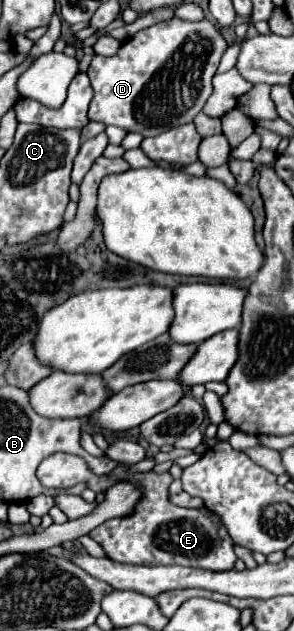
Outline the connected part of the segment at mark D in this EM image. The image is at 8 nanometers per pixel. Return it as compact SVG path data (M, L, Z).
M173 17L141 29L121 45L117 55L93 57L87 69L93 87L89 119L135 131L143 137L155 137L191 123L213 91L211 79L225 49L227 41L207 19L193 23Z

